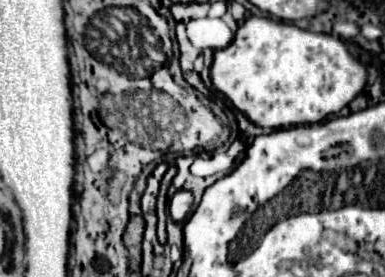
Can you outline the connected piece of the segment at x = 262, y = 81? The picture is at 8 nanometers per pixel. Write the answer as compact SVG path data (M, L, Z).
M252 16L238 26L230 46L214 54L210 78L216 90L226 94L226 98L254 124L262 128L290 128L322 122L330 112L340 112L366 86L366 68L350 56L342 40L336 36L312 34L294 24Z

